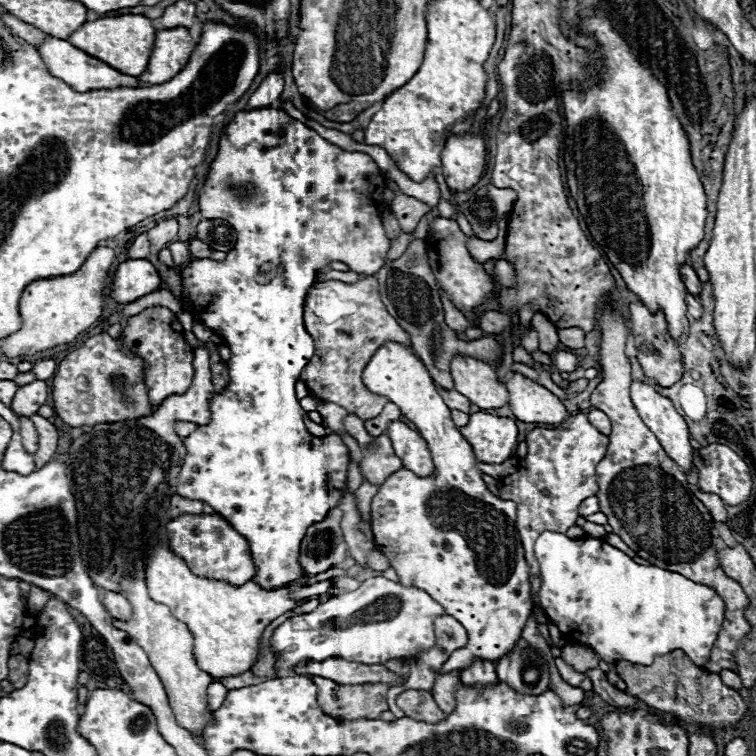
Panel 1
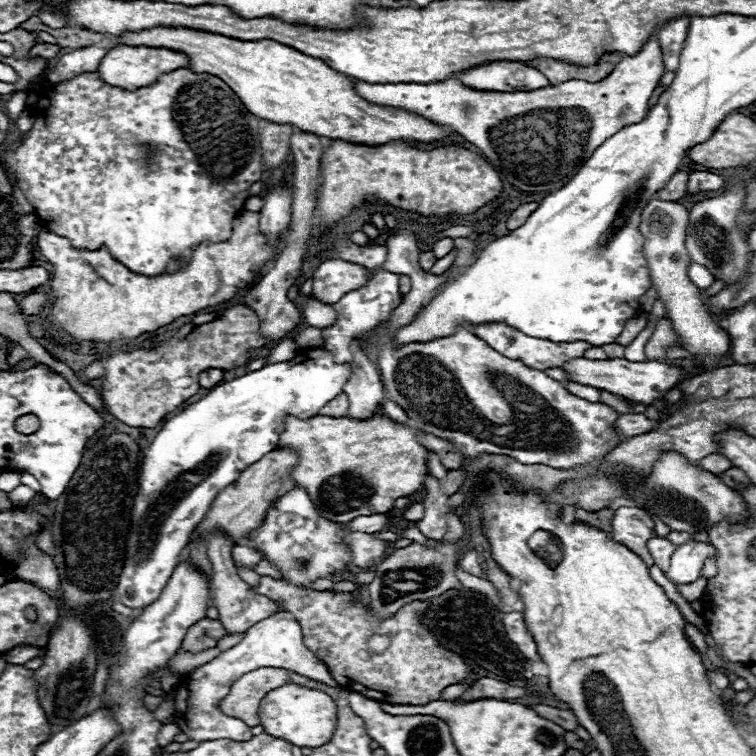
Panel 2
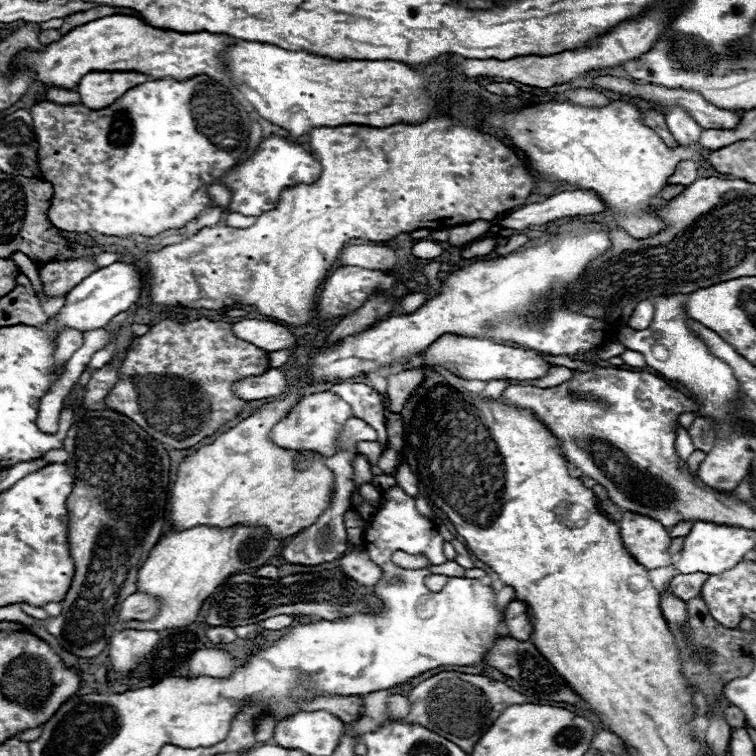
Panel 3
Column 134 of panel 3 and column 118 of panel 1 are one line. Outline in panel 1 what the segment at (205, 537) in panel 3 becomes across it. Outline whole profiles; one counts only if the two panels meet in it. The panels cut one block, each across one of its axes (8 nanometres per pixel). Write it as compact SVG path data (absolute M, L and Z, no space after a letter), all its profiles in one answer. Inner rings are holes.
M122 576L120 586L122 586L122 594L128 598L132 606L132 618L128 622L113 619L114 626L128 632L146 650L156 674L164 684L164 690L168 694L168 700L178 724L190 730L194 736L202 736L204 724L212 720L212 714L208 714L206 710L206 704L208 704L206 688L212 682L212 676L202 672L194 660L192 634L188 626L178 618L174 618L168 606L150 600L144 580L138 580L136 576Z

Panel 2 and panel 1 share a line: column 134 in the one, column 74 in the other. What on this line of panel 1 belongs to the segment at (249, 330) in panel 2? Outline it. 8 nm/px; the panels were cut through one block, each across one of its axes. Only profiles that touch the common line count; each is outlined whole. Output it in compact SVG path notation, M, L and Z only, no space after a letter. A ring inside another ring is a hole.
M96 334L70 352L52 380L56 414L70 426L96 426L104 422L138 420L156 412L144 384L144 360L130 352L120 338Z

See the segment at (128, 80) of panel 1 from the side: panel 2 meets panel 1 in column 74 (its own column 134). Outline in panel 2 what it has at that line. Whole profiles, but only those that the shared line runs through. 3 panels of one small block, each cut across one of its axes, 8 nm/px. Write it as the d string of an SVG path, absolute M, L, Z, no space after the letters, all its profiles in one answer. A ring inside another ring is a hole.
M116 46L108 50L108 54L102 58L102 64L98 66L98 74L110 86L124 90L138 90L146 84L154 84L160 74L186 66L188 66L188 56L180 52L172 52L166 48L148 48L148 46Z

